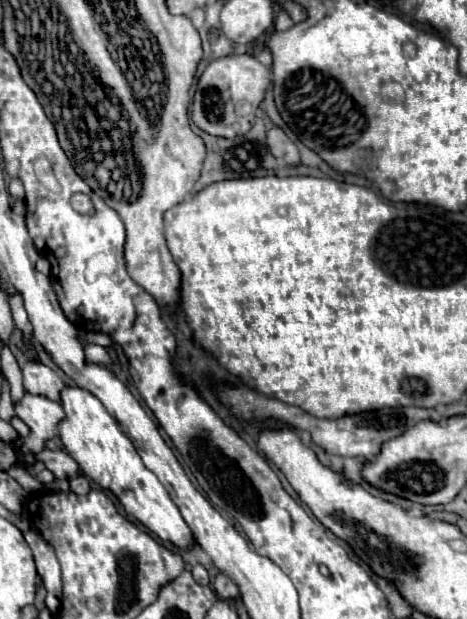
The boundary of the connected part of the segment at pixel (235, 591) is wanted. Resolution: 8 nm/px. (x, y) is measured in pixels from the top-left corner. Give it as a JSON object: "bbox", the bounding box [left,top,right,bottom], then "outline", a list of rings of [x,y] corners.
{"bbox":[213,574,239,600],"outline":[[[217,574],[215,582],[213,582],[213,588],[215,588],[217,596],[221,596],[221,598],[225,598],[225,600],[239,596],[239,588],[237,588],[237,586],[231,582],[231,578],[225,576],[225,574]]]}

